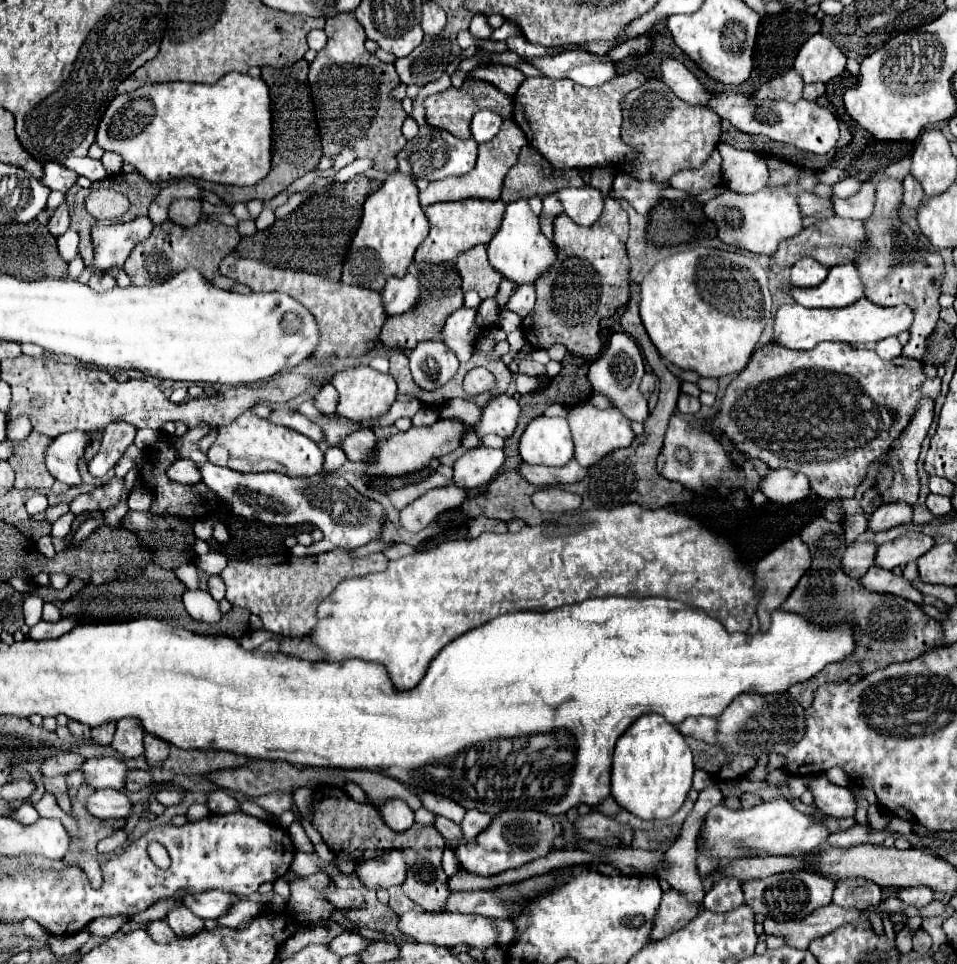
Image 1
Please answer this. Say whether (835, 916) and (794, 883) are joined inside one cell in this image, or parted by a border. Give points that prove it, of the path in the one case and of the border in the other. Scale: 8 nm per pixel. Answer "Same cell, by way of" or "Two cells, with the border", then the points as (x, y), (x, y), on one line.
Two cells, with the border (766, 918), (774, 919), (776, 922), (804, 919), (807, 915), (813, 913), (815, 909), (826, 907), (832, 902)

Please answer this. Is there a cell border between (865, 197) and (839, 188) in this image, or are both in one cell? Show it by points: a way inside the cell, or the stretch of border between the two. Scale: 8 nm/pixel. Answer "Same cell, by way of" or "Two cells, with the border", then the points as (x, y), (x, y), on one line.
Two cells, with the border (832, 198), (847, 198), (851, 195), (855, 195), (855, 193), (859, 191), (860, 184), (862, 182)

